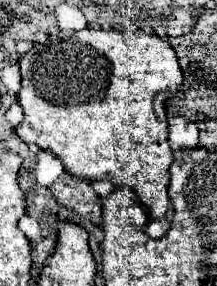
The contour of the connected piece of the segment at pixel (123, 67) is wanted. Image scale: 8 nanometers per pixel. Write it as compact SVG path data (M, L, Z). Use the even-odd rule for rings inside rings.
M93 28L79 32L61 30L57 38L35 44L23 54L19 66L23 78L19 104L25 112L25 120L17 126L17 136L29 146L53 152L61 158L65 172L75 178L87 182L109 180L113 186L129 186L135 190L139 202L149 212L147 234L151 238L165 236L173 218L173 204L167 196L173 150L167 142L169 124L165 118L165 104L161 106L157 98L163 98L165 92L171 94L171 90L183 84L183 72L169 42L145 32L105 32Z

